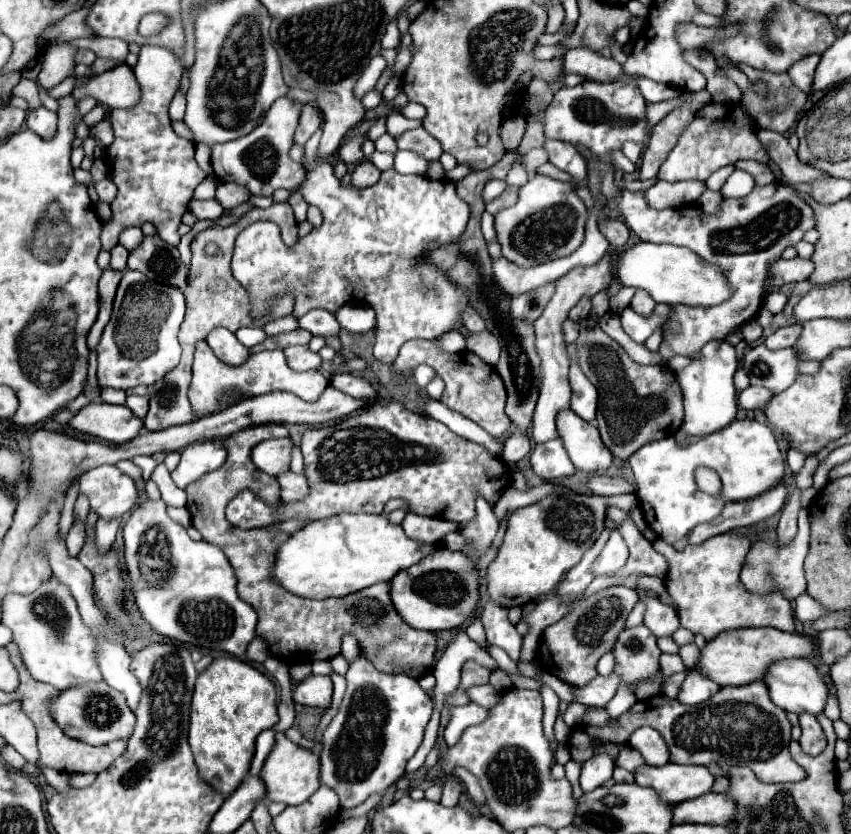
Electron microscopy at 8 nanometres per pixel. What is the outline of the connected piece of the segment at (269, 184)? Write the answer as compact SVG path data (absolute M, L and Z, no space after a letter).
M278 98L272 108L264 114L262 122L246 134L244 138L216 144L212 148L212 168L220 182L236 182L246 186L254 196L272 196L274 190L286 188L296 190L304 178L304 168L300 162L292 162L288 158L288 150L292 148L292 136L298 124L300 106L290 102L288 98Z

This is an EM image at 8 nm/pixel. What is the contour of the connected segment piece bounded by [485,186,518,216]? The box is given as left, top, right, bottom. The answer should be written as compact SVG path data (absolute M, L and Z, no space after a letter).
M508 186L505 191L497 197L492 205L486 205L485 210L495 216L502 208L514 205L518 199L518 187Z

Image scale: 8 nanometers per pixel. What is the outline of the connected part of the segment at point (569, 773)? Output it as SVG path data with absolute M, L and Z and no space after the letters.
M570 760L570 762L566 764L566 778L568 778L568 780L570 780L570 784L572 784L572 790L574 790L574 798L578 798L578 796L582 794L580 786L578 786L580 768L582 768L582 764L576 764L574 760Z

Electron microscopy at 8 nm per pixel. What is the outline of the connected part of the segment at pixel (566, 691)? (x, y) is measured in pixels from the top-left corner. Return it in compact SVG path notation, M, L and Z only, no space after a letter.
M548 672L542 674L542 680L544 680L544 684L548 684L548 686L558 694L560 700L564 700L564 702L568 702L568 704L574 702L574 688L572 688L570 684L564 684L564 682L562 682L560 678L556 678L556 676L548 676Z

